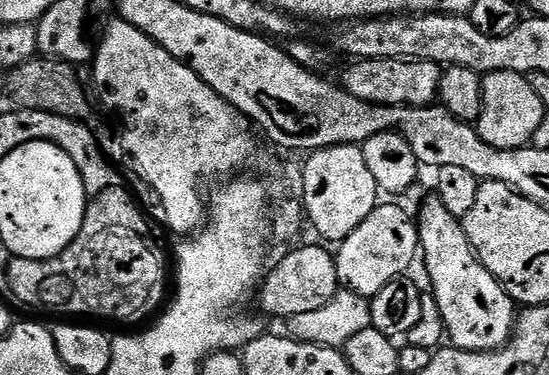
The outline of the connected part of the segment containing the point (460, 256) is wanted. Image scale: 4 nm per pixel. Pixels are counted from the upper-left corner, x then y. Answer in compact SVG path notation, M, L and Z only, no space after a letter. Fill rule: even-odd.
M429 193L422 201L421 212L416 212L415 222L419 259L422 264L425 262L425 271L429 274L430 285L433 286L430 287L431 293L439 305L448 342L461 351L500 351L513 333L515 304L513 298L506 293L504 285L484 267L473 252L464 222L451 217L451 212L443 206L443 201L439 201L436 193Z

